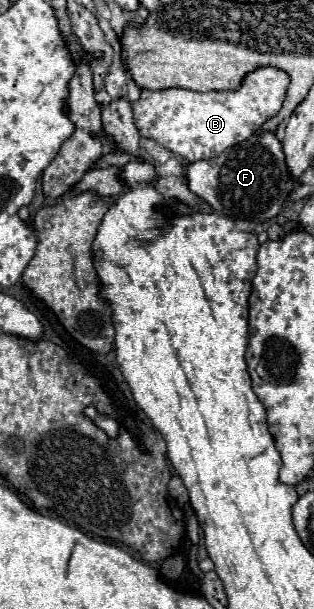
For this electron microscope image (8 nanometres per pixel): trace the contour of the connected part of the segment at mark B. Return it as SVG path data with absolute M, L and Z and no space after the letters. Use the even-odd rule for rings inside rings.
M271 66L255 68L243 76L237 90L211 90L211 92L191 92L183 88L169 88L161 92L143 90L141 98L133 102L135 126L141 136L151 138L171 150L173 154L185 158L187 162L211 160L219 156L225 148L235 146L249 136L271 116L279 112L287 96L289 76Z

